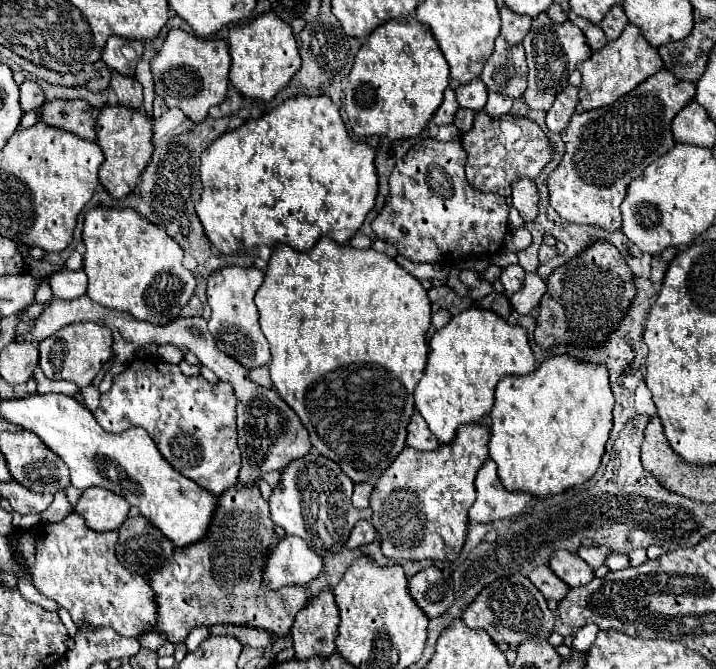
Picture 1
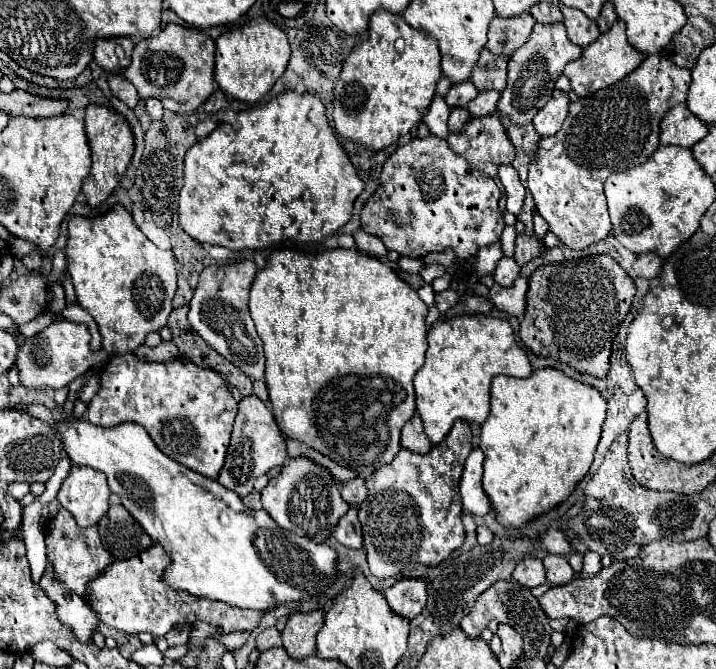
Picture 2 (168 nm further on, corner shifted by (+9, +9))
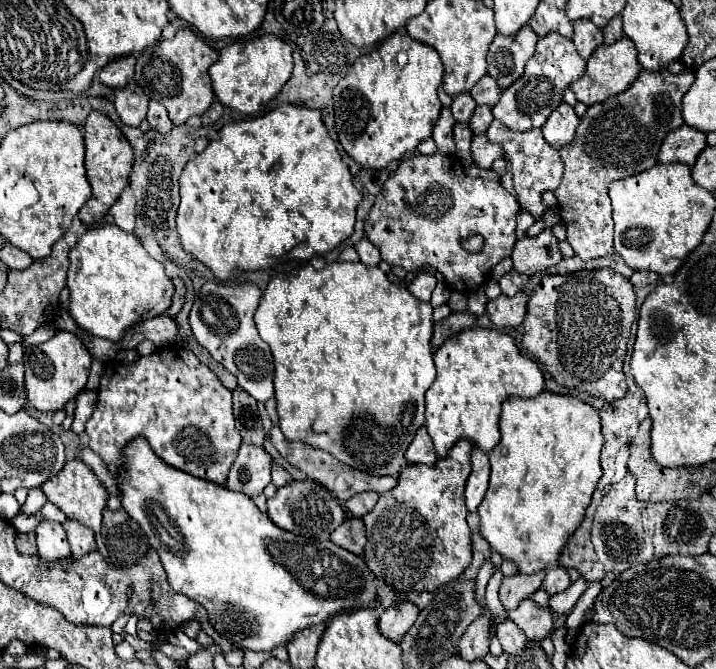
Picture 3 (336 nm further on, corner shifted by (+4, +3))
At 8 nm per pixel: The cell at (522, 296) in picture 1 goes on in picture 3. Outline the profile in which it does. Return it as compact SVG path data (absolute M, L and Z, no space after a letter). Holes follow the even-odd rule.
M518 293L514 297L500 295L498 299L488 301L486 311L496 327L518 327L526 315L526 301L528 297L524 293Z

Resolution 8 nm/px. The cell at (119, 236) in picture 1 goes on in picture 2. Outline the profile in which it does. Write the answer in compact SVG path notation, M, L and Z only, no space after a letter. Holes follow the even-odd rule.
M113 205L105 215L99 217L71 217L65 255L77 293L77 303L87 309L97 321L99 333L103 337L103 351L107 355L113 357L133 353L145 343L147 333L161 331L167 325L167 317L173 311L171 301L177 289L177 259L171 249L163 251L143 235L143 231L135 225L131 213L123 205Z

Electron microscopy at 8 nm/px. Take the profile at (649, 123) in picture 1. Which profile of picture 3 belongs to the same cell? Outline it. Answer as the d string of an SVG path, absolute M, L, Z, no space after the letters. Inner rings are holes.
M640 71L628 91L588 107L576 129L576 139L560 151L566 167L562 185L554 195L558 197L560 215L566 223L568 243L582 261L614 255L614 223L608 185L656 165L656 155L664 135L684 125L682 97L694 79L692 71L684 71L680 75L672 75L670 71Z

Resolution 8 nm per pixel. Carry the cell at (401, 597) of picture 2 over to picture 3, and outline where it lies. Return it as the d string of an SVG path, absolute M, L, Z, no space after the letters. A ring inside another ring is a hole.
M402 601L396 607L390 607L388 611L380 613L378 629L384 637L392 639L394 643L400 643L410 625L414 625L416 617L418 617L418 607L412 605L410 601Z

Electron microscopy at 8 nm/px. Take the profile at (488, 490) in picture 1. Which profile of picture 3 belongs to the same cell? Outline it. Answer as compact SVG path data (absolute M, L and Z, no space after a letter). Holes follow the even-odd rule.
M480 449L472 451L472 473L466 483L466 507L468 511L476 511L480 501L486 495L488 489L488 479L490 479L490 463L488 455Z

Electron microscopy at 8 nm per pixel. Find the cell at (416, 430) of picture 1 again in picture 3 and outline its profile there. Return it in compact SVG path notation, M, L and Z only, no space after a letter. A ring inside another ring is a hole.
M420 427L414 441L410 443L406 451L406 461L412 465L434 465L436 463L436 453L432 447L432 439L426 431L426 427Z

